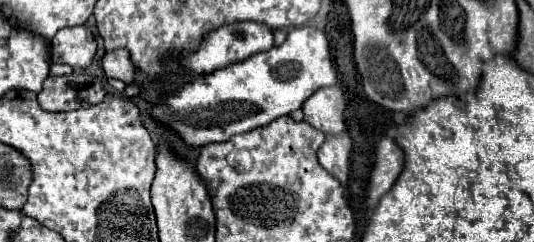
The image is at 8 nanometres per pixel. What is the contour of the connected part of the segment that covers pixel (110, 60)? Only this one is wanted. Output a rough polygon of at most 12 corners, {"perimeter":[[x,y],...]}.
{"perimeter":[[122,49],[110,51],[102,59],[108,79],[132,85],[136,67]]}

